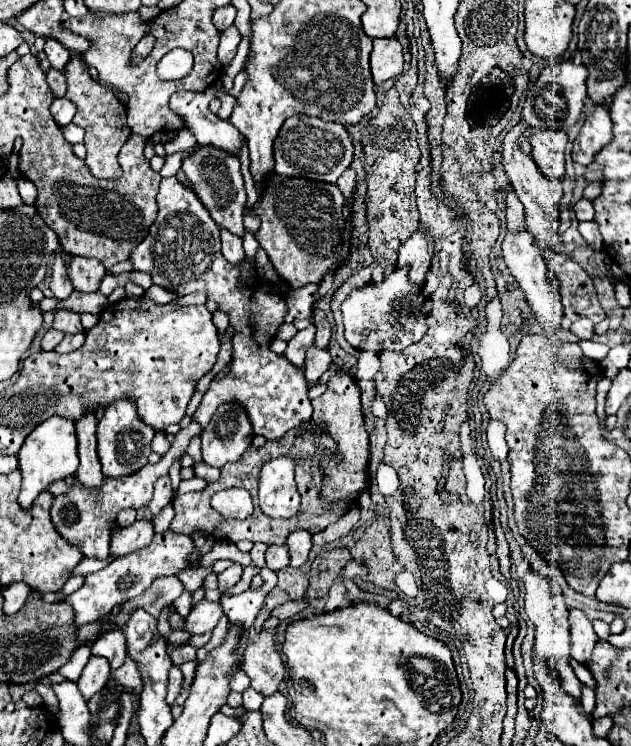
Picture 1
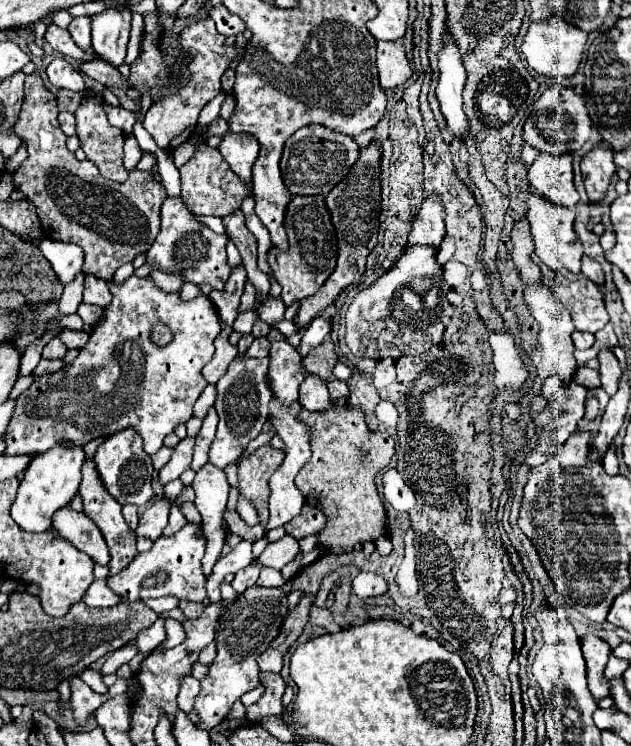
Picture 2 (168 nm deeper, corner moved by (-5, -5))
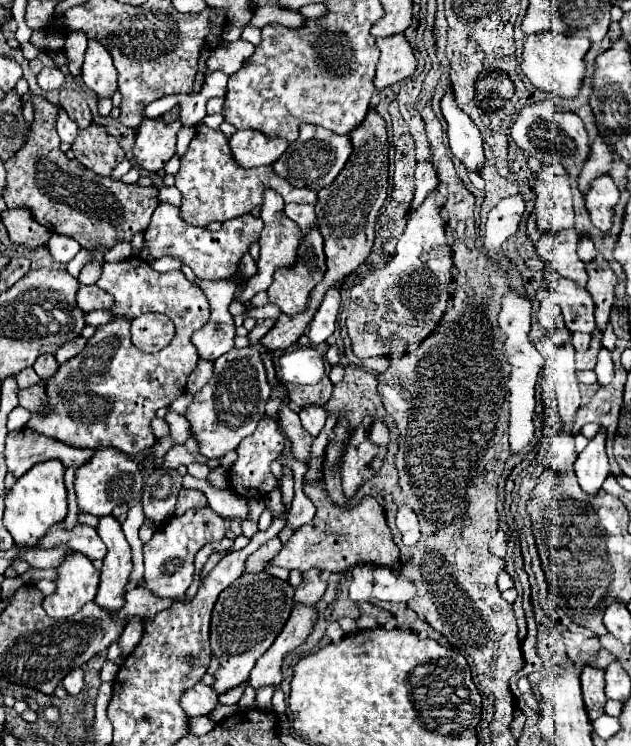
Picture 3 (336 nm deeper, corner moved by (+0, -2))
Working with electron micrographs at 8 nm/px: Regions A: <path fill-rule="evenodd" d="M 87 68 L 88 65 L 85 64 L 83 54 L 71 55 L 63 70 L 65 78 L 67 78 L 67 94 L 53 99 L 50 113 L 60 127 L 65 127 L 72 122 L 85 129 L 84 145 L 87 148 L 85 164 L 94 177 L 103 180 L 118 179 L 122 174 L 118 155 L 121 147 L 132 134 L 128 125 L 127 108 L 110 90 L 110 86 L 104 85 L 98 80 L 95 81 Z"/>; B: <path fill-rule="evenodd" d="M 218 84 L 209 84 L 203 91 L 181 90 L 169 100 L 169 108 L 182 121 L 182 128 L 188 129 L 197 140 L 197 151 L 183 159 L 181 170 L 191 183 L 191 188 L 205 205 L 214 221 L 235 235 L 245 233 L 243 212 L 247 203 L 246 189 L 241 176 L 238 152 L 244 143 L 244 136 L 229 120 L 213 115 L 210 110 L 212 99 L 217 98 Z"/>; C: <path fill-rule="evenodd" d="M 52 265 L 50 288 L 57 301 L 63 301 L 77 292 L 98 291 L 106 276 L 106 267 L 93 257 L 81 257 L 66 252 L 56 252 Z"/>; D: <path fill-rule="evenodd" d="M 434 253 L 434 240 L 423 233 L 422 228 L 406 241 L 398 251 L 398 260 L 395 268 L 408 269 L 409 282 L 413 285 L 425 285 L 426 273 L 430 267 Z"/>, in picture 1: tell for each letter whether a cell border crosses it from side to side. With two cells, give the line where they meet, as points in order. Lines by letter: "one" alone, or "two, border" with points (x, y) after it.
A: two, border (63, 96), (66, 96), (76, 106), (72, 121)
B: two, border (199, 145), (218, 146), (237, 156)
C: two, border (70, 254), (65, 269), (66, 275), (74, 289)
D: one

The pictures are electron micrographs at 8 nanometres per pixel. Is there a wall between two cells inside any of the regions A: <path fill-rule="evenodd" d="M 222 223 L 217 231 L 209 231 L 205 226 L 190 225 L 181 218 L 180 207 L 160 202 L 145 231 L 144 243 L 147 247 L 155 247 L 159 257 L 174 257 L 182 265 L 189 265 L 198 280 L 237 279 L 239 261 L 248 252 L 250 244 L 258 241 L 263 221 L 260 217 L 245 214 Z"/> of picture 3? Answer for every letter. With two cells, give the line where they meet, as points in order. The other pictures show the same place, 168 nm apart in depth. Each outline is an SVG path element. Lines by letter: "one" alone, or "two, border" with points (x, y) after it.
A: one

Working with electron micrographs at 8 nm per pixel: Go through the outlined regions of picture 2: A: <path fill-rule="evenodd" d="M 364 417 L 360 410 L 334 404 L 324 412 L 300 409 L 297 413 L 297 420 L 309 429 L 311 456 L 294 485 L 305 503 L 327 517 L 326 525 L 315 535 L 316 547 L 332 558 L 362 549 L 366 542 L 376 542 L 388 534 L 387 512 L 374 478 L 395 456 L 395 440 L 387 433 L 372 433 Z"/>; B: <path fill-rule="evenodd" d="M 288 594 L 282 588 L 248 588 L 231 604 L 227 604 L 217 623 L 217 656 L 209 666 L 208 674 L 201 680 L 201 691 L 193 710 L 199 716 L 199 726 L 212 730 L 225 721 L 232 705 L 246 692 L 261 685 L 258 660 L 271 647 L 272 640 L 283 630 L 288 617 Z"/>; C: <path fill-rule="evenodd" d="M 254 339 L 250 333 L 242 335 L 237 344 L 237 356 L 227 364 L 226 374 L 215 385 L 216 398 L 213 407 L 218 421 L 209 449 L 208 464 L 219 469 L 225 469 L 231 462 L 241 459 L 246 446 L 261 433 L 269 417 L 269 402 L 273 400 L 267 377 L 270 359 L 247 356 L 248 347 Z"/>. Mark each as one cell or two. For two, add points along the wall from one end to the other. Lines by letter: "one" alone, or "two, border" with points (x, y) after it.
A: one
B: one
C: one

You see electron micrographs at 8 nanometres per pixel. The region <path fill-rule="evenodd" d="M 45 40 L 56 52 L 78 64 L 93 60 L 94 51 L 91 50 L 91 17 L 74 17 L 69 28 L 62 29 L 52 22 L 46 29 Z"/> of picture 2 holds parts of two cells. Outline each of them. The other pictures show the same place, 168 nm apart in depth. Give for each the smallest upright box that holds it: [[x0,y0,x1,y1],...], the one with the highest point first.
[[67,17,91,49],[44,22,95,64]]

